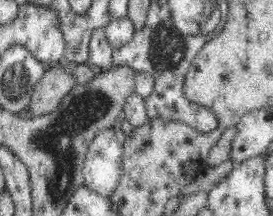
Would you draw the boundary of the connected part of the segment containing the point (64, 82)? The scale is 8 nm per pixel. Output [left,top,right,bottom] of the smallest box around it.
[20,65,76,119]

